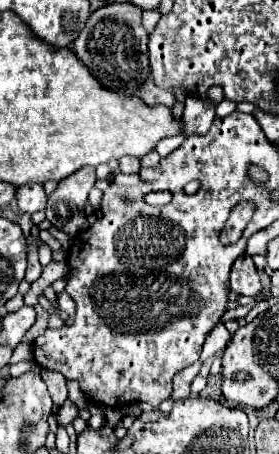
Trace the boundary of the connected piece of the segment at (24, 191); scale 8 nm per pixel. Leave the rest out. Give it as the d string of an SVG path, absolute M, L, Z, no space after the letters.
M23 184L17 186L17 206L21 212L37 212L45 210L47 204L47 194L43 190L43 184Z

